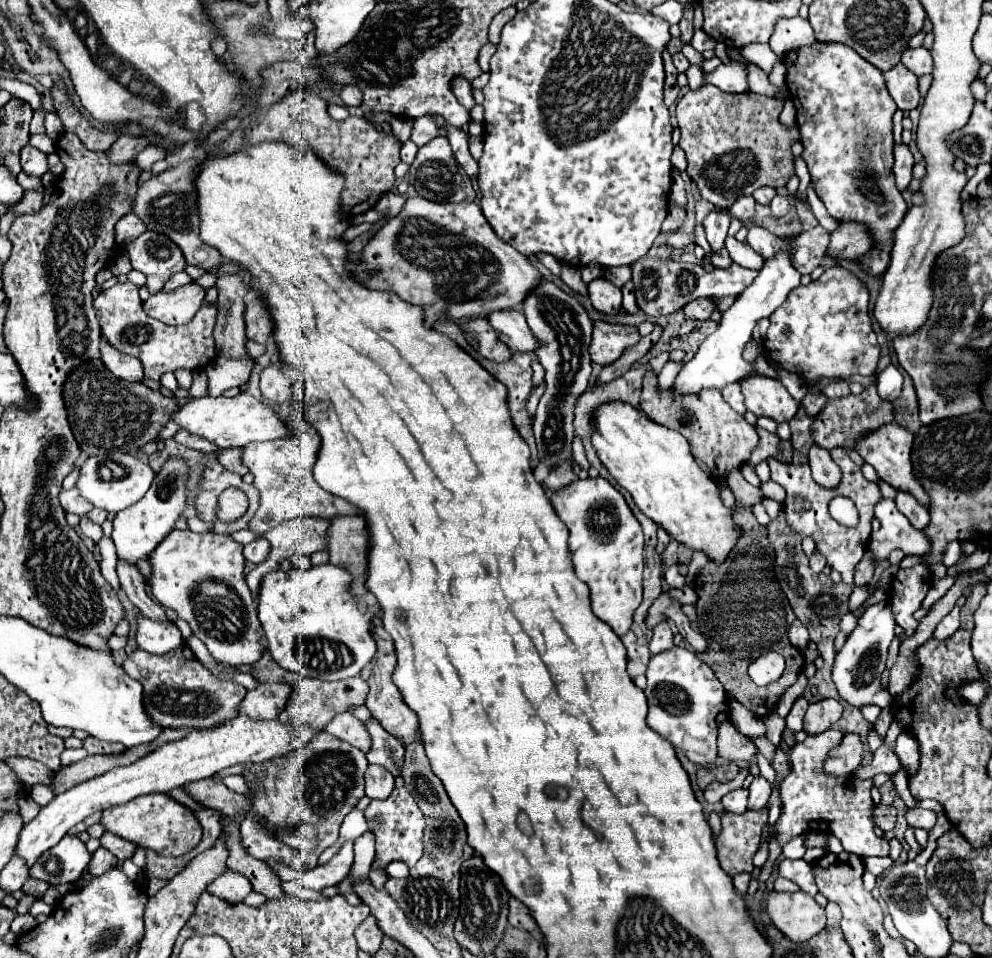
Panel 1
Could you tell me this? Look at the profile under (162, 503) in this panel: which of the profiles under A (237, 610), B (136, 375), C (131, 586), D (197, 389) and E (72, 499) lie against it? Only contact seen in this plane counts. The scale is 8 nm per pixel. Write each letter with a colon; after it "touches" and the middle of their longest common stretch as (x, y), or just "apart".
A: touches (158, 544)
B: apart
C: touches (127, 564)
D: apart
E: apart

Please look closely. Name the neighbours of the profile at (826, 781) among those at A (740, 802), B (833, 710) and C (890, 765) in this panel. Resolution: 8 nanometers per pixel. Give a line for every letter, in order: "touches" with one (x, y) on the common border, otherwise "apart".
A: apart
B: touches (822, 732)
C: touches (862, 778)

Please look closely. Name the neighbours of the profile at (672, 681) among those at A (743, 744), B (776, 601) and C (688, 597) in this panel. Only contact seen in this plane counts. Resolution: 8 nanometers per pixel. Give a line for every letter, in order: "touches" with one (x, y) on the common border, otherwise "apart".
A: touches (716, 740)
B: touches (716, 678)
C: apart

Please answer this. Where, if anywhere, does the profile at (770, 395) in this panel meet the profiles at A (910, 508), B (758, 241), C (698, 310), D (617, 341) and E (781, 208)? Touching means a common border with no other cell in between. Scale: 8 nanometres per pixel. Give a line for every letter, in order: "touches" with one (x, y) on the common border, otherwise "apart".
A: apart
B: apart
C: apart
D: apart
E: apart

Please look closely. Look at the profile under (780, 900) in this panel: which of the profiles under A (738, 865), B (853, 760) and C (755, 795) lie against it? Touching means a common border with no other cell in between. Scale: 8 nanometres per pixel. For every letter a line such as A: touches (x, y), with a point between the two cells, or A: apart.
A: apart
B: apart
C: apart

